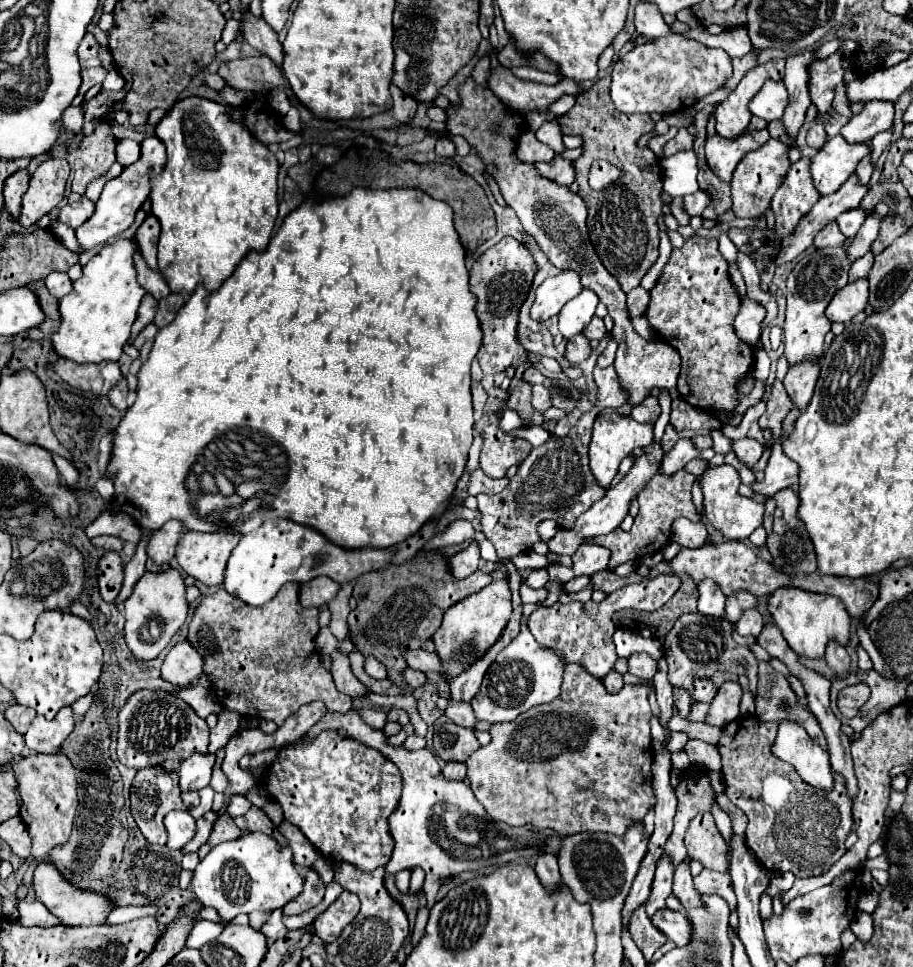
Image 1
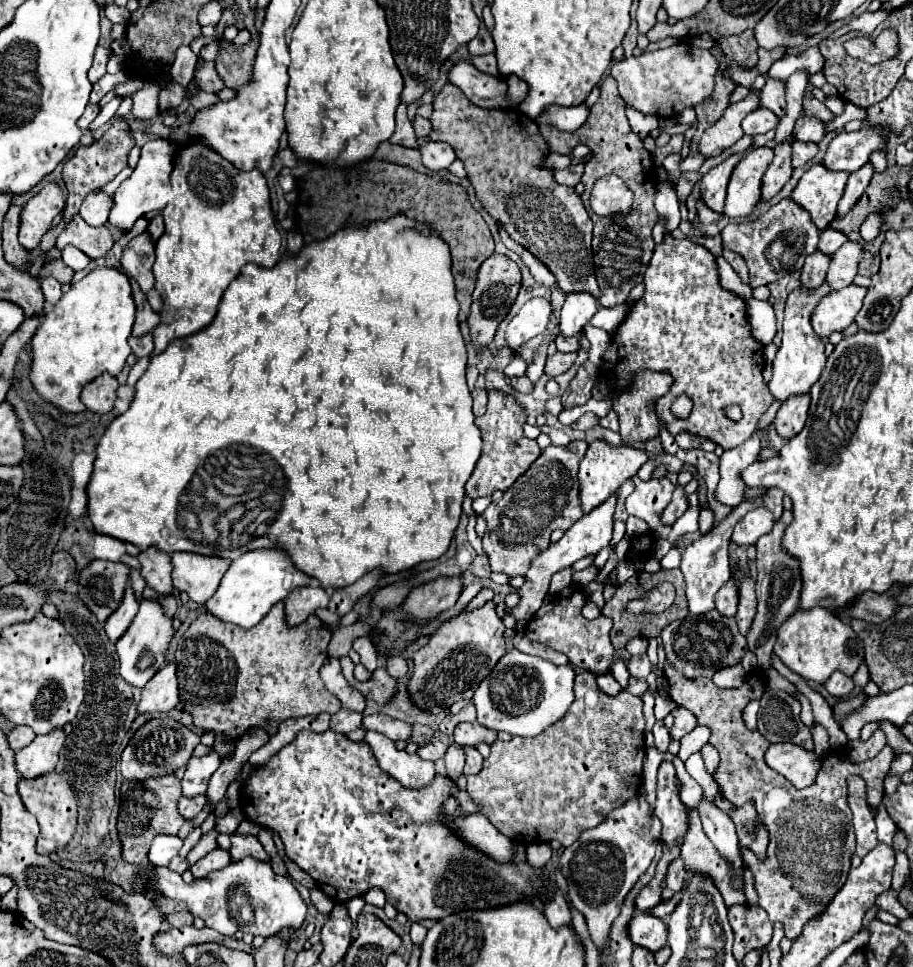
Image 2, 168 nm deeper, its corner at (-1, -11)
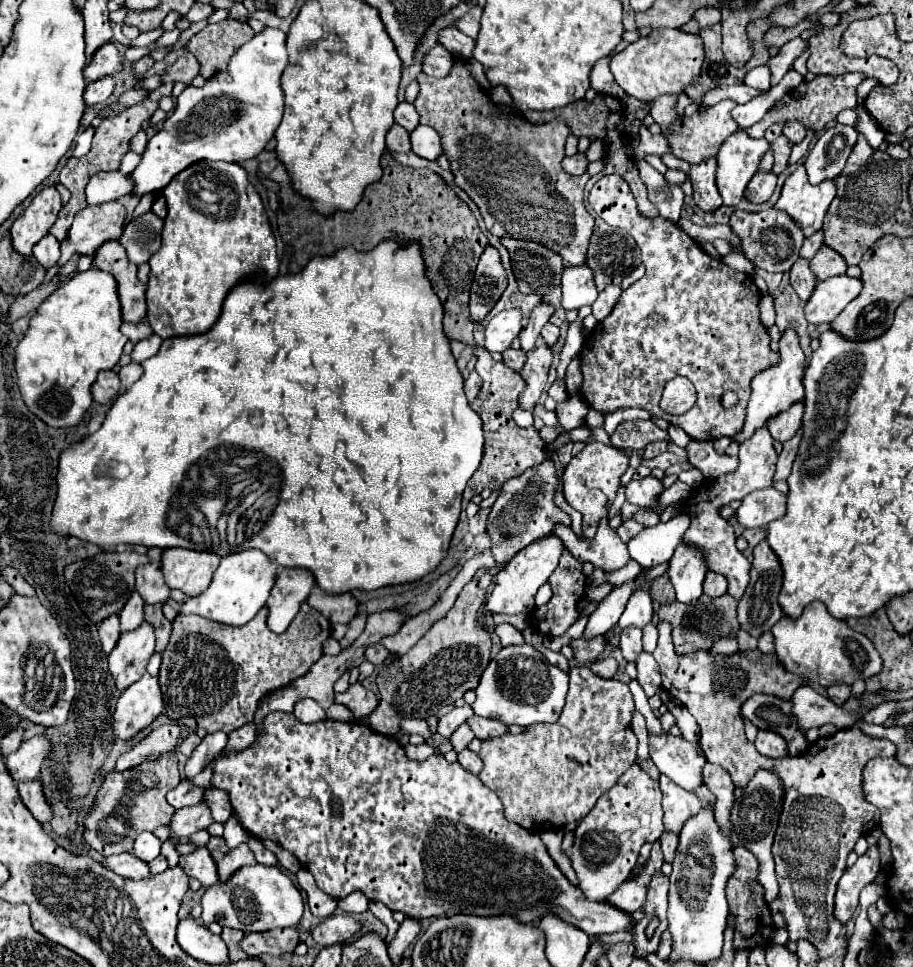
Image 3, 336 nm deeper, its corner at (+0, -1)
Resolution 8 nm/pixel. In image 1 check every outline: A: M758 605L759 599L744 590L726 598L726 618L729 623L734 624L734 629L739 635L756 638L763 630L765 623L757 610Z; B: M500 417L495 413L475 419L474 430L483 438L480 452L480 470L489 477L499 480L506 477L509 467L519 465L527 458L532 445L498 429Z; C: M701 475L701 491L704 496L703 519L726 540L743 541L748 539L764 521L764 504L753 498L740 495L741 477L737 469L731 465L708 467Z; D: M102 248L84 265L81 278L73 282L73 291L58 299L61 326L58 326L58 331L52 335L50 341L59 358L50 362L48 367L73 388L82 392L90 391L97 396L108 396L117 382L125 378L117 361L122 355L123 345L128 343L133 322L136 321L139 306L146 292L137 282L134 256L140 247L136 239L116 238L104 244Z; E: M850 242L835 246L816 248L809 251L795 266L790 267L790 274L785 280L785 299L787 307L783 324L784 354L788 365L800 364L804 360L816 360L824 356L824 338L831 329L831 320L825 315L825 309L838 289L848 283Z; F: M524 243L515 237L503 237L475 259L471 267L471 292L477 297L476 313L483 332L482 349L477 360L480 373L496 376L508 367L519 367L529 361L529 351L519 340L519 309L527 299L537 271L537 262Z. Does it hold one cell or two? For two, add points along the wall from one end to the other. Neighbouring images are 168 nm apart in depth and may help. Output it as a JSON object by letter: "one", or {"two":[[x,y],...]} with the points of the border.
{"A":{"two":[[756,610],[754,608],[747,609],[740,616],[736,624]]},"B":"one","C":"one","D":{"two":[[59,357],[62,356],[82,363],[96,363],[103,360],[113,360],[116,362]]},"E":"one","F":"one"}

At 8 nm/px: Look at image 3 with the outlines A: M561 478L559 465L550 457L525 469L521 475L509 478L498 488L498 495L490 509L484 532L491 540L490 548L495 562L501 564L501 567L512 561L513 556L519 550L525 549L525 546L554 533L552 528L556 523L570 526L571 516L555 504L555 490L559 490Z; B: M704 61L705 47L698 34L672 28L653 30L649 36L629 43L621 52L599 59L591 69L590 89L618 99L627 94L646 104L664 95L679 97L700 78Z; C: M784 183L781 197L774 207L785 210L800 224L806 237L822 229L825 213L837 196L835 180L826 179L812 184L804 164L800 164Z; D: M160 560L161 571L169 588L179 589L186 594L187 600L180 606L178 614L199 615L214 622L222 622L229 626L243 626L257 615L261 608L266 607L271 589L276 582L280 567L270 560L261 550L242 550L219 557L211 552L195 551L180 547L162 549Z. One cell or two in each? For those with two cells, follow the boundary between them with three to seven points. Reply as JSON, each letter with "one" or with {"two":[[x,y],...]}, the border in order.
{"A":"one","B":{"two":[[610,57],[608,63],[610,72],[616,83],[626,93]]},"C":"one","D":{"two":[[221,557],[212,574],[209,585],[200,593],[187,597]]}}

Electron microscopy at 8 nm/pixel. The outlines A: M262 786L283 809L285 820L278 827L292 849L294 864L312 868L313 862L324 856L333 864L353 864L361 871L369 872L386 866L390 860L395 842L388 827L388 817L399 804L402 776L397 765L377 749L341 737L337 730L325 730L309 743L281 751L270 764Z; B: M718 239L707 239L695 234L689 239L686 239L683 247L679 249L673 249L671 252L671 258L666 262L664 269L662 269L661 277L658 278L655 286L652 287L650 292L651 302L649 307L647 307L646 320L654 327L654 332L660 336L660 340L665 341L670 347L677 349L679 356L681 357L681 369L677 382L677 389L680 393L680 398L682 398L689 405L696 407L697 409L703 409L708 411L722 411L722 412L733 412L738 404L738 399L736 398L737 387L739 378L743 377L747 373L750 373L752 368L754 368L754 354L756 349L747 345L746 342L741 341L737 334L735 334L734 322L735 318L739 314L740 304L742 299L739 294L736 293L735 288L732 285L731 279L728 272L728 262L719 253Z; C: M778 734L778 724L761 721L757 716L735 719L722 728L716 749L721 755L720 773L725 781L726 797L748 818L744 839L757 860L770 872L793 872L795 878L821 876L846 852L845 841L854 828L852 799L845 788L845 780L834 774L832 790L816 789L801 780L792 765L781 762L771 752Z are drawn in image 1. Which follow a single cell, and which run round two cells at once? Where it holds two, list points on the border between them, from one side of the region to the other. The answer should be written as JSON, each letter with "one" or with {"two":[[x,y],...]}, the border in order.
{"A":{"two":[[285,820],[294,824],[322,855]]},"B":"one","C":"one"}

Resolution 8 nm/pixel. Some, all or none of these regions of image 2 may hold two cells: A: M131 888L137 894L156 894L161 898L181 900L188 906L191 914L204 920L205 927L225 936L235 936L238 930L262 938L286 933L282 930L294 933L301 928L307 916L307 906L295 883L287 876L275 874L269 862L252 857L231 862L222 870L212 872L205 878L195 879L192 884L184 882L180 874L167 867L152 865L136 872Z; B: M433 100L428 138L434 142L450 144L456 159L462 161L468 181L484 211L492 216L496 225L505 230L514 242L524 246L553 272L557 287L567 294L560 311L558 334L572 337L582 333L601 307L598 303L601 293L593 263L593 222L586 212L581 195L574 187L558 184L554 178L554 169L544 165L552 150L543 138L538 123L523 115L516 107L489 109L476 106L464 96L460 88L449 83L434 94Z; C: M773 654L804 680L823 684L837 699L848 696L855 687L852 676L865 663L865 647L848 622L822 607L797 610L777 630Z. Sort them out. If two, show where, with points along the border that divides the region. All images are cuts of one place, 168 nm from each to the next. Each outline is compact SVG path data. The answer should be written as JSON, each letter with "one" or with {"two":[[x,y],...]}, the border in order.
{"A":"one","B":{"two":[[567,294],[570,291],[586,291],[597,299]]},"C":{"two":[[851,677],[836,670],[824,684]]}}

